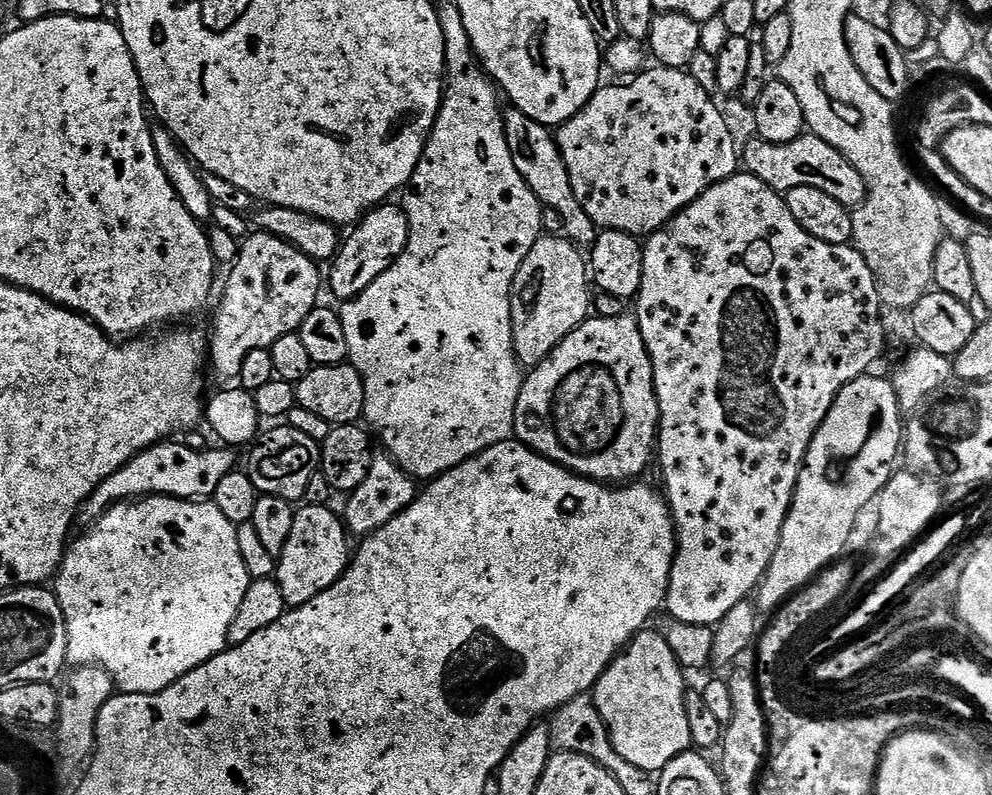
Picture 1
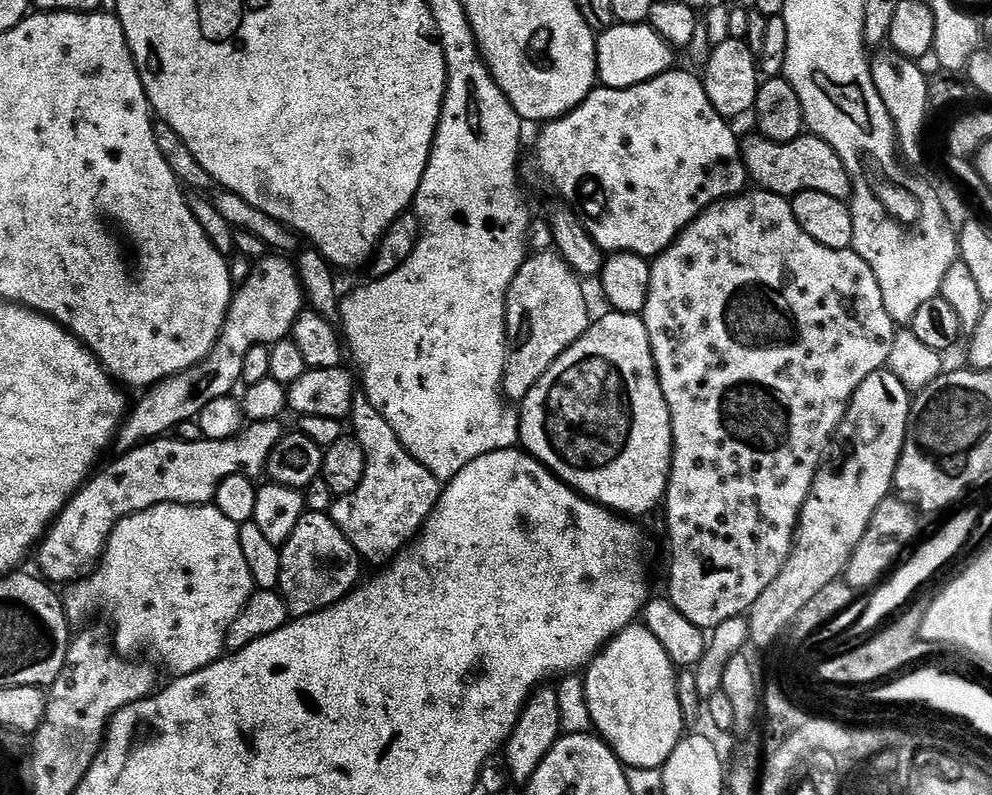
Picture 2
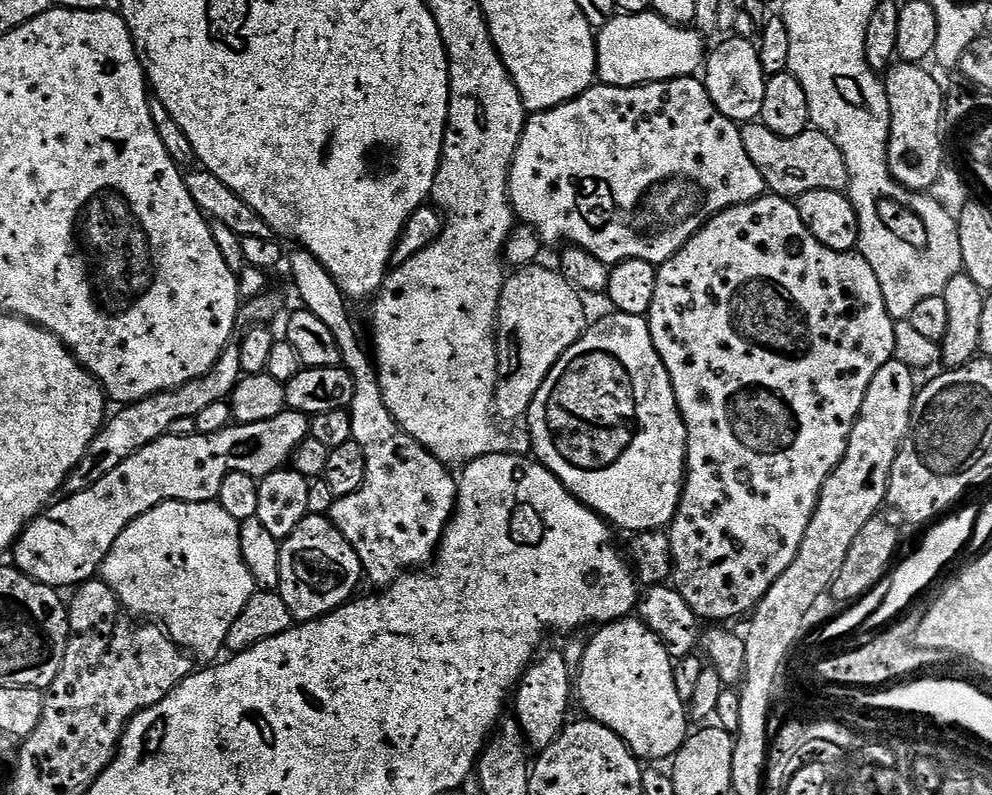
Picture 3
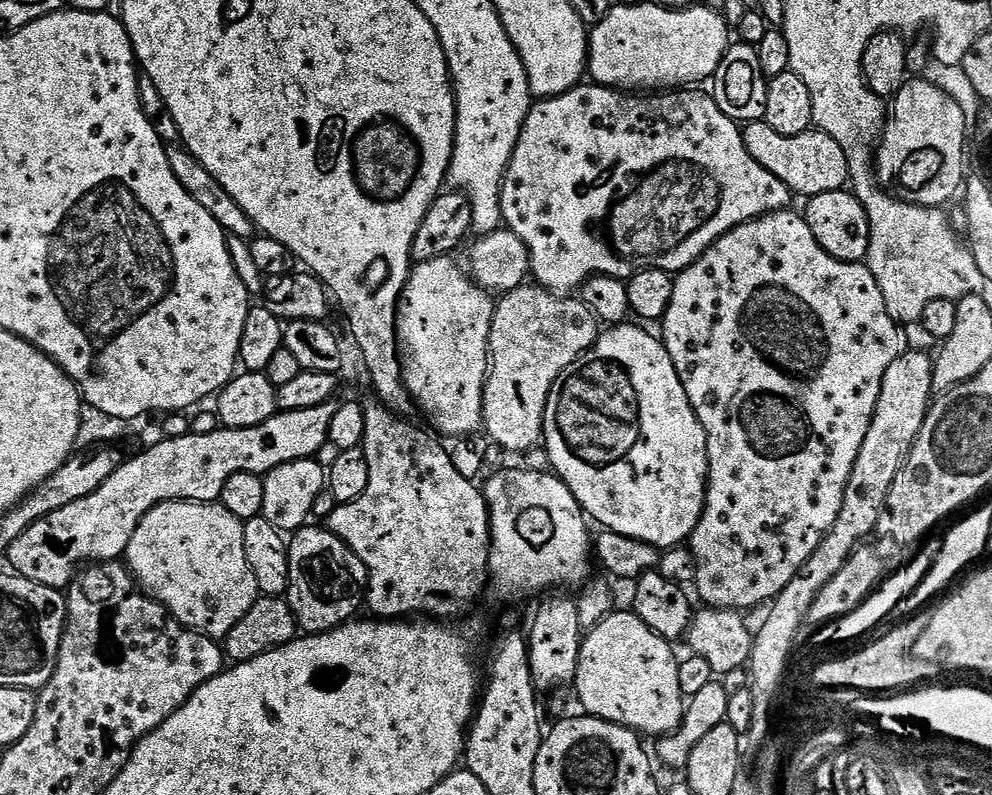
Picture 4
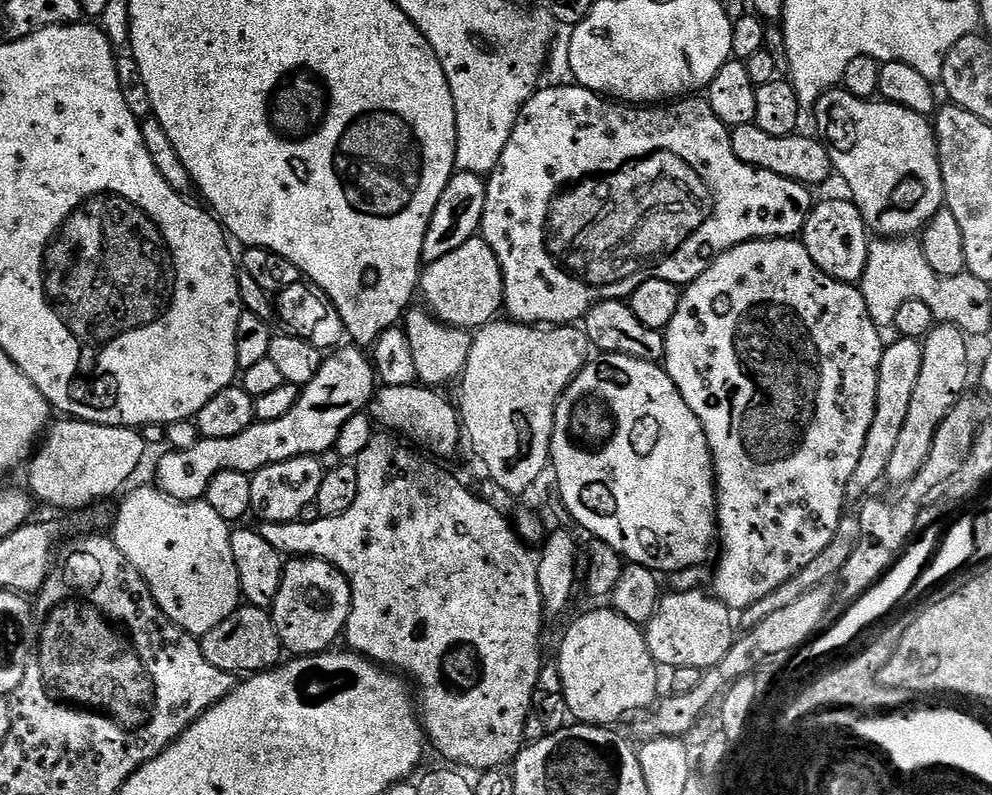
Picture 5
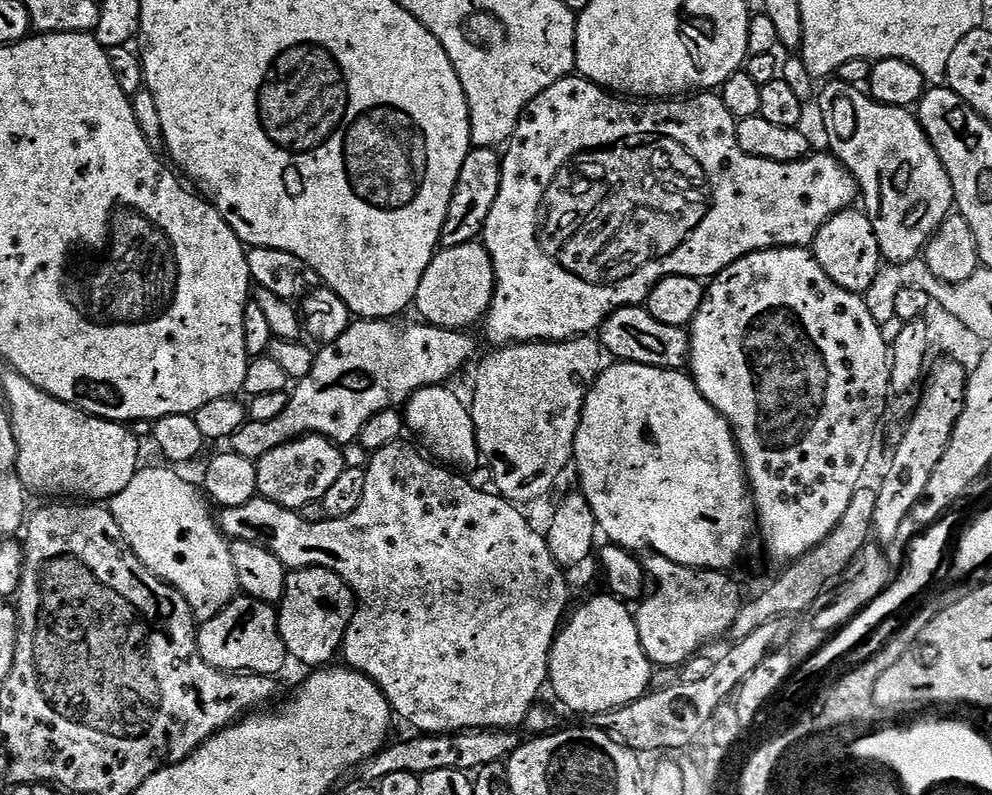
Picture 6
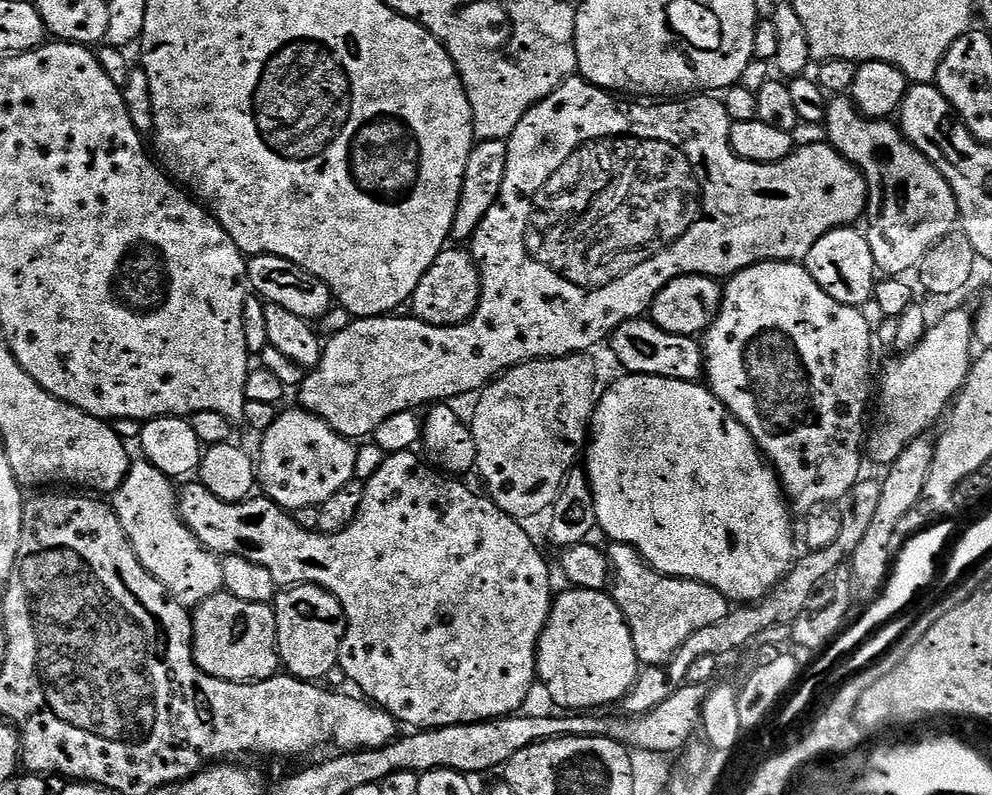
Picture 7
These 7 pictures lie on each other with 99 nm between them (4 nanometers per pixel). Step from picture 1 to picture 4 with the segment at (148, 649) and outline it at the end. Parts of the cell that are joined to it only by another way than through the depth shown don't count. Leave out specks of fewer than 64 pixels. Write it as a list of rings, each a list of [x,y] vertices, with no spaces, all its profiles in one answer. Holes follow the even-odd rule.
[[[167,500],[167,502],[164,504],[154,505],[154,507],[151,508],[147,512],[147,514],[145,514],[140,519],[139,522],[137,522],[136,529],[134,529],[132,531],[132,535],[128,537],[128,546],[126,549],[126,564],[127,564],[127,567],[130,569],[131,575],[134,577],[135,583],[137,585],[139,585],[139,587],[141,589],[143,589],[143,591],[145,593],[147,593],[147,595],[149,597],[151,597],[151,599],[155,600],[156,603],[159,604],[160,607],[164,609],[165,613],[167,613],[167,615],[169,617],[171,617],[171,619],[173,616],[173,618],[176,619],[178,623],[185,624],[185,626],[188,628],[208,628],[208,627],[220,628],[220,627],[222,627],[221,629],[227,630],[227,629],[231,628],[232,625],[235,624],[238,619],[238,611],[236,612],[236,604],[234,601],[232,601],[232,599],[235,598],[236,591],[238,591],[239,588],[243,586],[244,580],[245,580],[245,584],[246,584],[246,577],[248,576],[248,563],[246,562],[246,556],[244,554],[244,543],[242,542],[242,530],[243,529],[244,529],[244,526],[243,526],[242,521],[240,521],[238,518],[234,518],[234,514],[230,514],[230,510],[226,510],[224,507],[222,507],[220,505],[219,502],[213,502],[210,504],[198,504],[191,500]]]

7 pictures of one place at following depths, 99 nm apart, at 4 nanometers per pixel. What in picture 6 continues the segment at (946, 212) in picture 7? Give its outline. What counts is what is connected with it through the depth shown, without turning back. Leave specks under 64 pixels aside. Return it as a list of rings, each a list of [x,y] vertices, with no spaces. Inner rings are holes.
[[[838,78],[833,79],[824,89],[822,87],[818,92],[818,101],[821,106],[823,121],[826,122],[827,133],[829,134],[829,146],[831,155],[843,164],[844,169],[852,175],[856,181],[859,199],[864,199],[862,205],[863,211],[866,213],[869,222],[874,226],[874,234],[878,238],[878,246],[880,247],[880,255],[888,264],[905,264],[911,260],[917,259],[923,253],[924,247],[927,246],[931,236],[936,233],[938,226],[953,211],[954,197],[952,195],[952,183],[946,174],[946,170],[942,166],[942,162],[938,158],[938,154],[934,150],[932,143],[926,138],[926,134],[922,130],[919,119],[908,108],[895,108],[892,105],[879,104],[878,101],[872,99],[867,91],[861,90],[857,85],[847,84]]]

